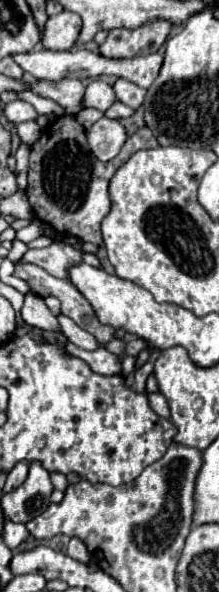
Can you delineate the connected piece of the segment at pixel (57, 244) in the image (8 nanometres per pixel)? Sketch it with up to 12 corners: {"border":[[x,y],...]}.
{"border":[[64,241],[30,249],[20,261],[58,279],[82,263],[82,253]]}

